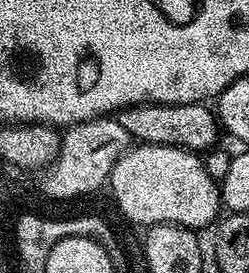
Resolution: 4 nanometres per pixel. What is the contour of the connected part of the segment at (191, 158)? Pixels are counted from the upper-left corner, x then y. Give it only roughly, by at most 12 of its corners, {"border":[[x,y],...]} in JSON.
{"border":[[137,143],[109,175],[148,229],[202,229],[223,211],[200,154]]}

